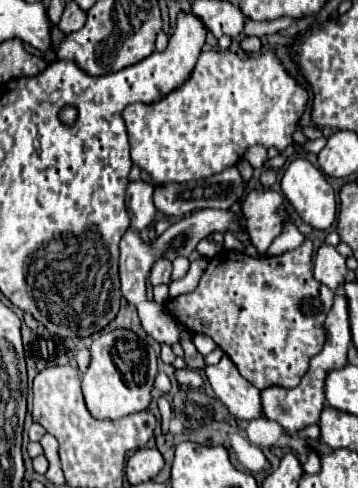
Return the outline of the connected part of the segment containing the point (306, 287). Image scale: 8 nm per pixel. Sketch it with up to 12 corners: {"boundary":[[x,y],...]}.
{"boundary":[[313,243],[221,251],[165,307],[257,389],[297,387],[335,291]]}

